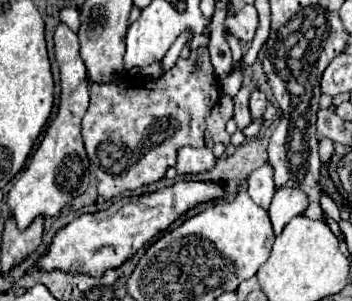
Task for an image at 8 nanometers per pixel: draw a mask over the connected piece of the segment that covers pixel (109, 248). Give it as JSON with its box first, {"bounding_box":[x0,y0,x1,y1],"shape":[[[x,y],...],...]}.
{"bounding_box":[36,180,224,276],"shape":[[[180,180],[174,186],[156,190],[152,194],[118,200],[108,210],[100,210],[94,214],[82,214],[80,218],[76,218],[74,222],[58,230],[52,238],[52,244],[48,246],[48,252],[38,258],[36,266],[42,272],[62,270],[68,274],[102,276],[106,270],[122,266],[156,234],[160,234],[174,220],[178,220],[186,210],[194,208],[200,202],[222,198],[222,196],[224,196],[224,190],[220,188],[220,184]]]}

